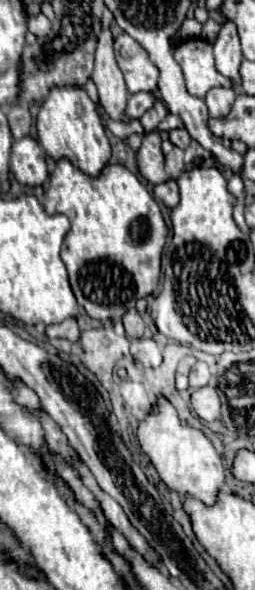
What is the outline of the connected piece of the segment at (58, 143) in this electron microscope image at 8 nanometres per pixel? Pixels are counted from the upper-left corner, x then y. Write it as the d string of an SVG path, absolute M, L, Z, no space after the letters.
M75 85L53 87L49 91L37 115L37 133L39 133L39 143L43 145L49 157L53 157L55 161L67 157L77 169L81 169L89 177L97 177L111 157L111 147L101 117L95 109L95 103L81 87Z

